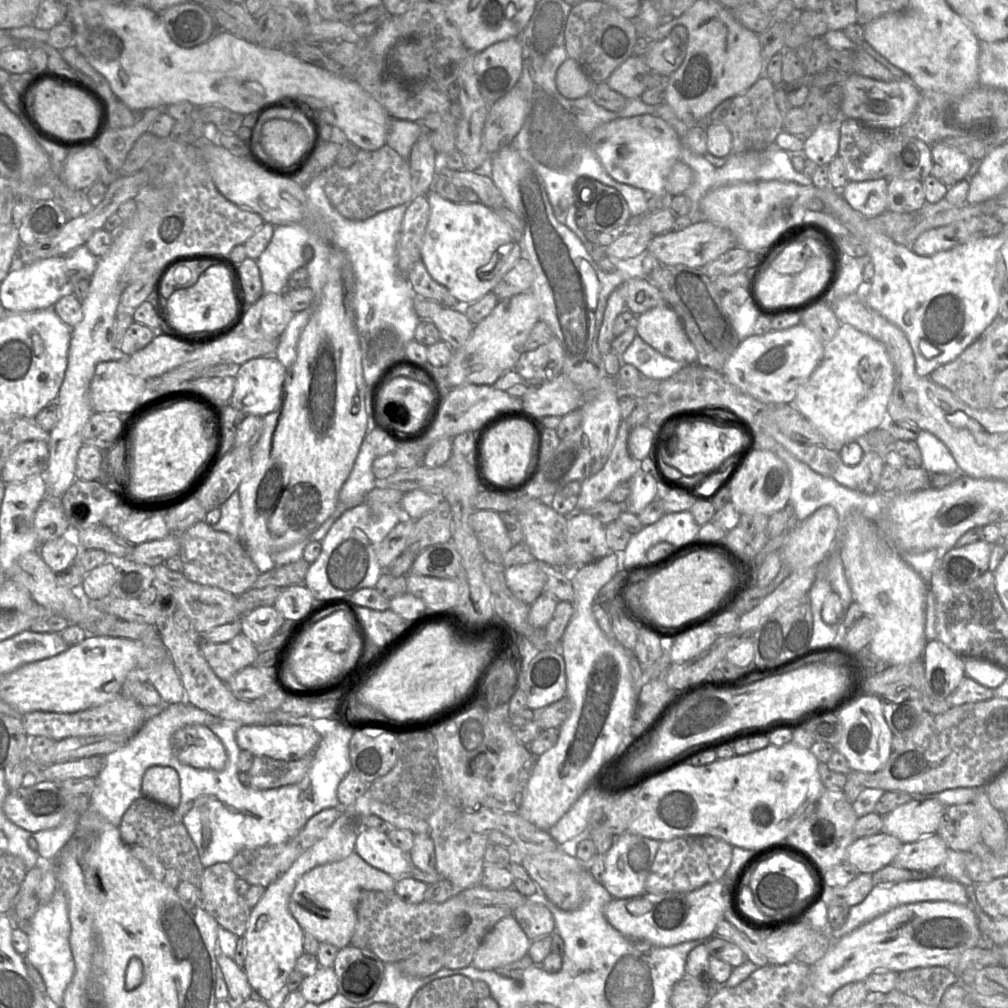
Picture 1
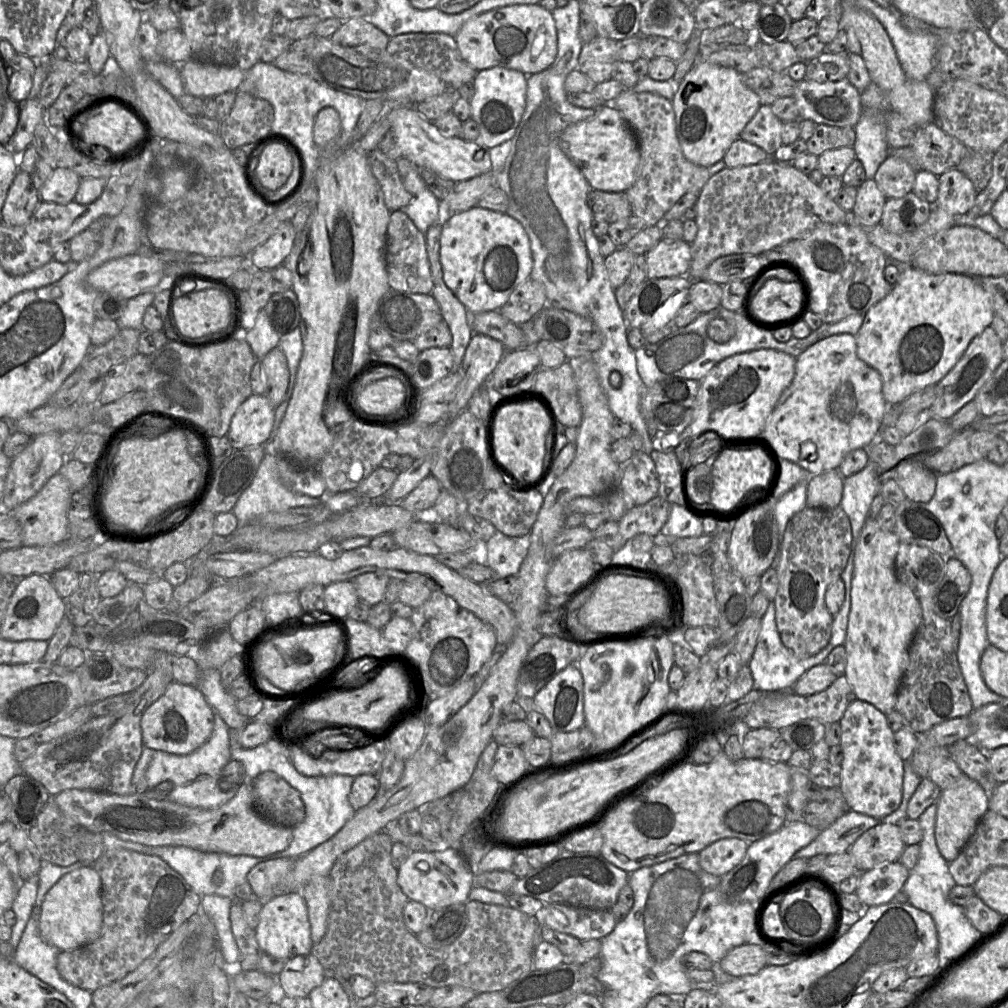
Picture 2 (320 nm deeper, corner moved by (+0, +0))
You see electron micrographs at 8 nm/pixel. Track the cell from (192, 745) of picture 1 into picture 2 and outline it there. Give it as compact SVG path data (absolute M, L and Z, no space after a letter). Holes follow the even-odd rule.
M171 682L165 692L143 713L140 727L143 747L174 755L187 755L211 736L214 710L196 686Z

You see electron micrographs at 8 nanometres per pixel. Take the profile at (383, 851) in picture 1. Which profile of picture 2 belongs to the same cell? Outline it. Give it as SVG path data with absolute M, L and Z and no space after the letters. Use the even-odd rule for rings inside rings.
M447 848L435 852L411 852L397 869L397 882L409 900L419 902L432 911L456 903L466 903L474 886L474 874L457 849Z

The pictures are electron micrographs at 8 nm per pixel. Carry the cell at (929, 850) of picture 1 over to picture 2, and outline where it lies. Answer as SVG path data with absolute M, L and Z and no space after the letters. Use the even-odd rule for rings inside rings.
M900 861L877 865L859 873L856 894L865 907L892 902L903 890L910 870Z

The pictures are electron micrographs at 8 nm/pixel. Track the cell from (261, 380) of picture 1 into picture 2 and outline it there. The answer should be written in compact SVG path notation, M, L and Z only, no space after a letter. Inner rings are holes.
M252 394L232 417L227 438L234 450L266 445L271 440L275 407L265 395Z

